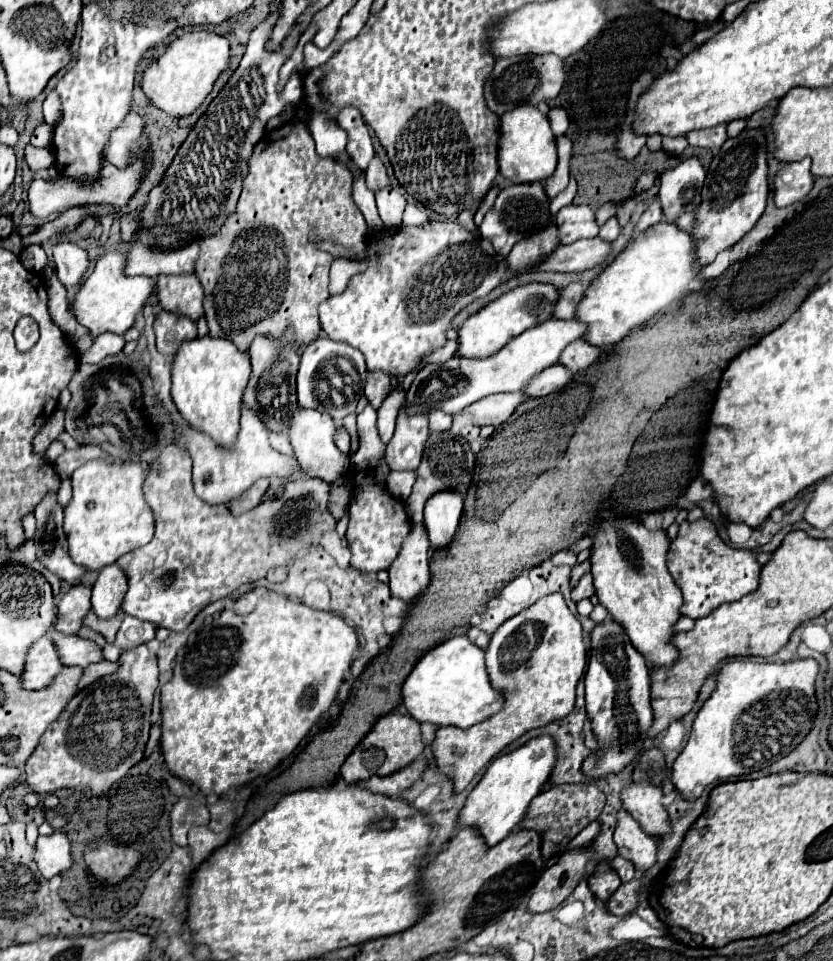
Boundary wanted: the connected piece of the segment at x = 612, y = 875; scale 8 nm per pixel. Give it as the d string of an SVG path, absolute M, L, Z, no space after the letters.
M600 862L600 864L596 866L596 870L594 870L594 874L588 878L590 890L592 890L602 902L606 902L606 900L610 898L610 894L612 894L620 884L622 884L622 882L620 882L618 874L616 874L606 862Z

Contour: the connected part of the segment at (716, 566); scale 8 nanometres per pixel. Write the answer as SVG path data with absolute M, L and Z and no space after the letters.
M700 518L692 524L680 524L678 536L672 540L668 550L668 572L682 590L682 616L692 620L708 616L724 602L734 602L746 594L752 594L752 590L758 588L760 580L760 564L756 562L756 554L750 550L726 546L716 534L714 524L706 518Z

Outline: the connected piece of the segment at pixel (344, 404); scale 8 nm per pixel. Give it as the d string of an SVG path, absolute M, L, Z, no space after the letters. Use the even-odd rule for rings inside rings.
M318 338L316 342L310 342L302 350L302 360L298 368L298 378L296 378L296 388L298 388L298 404L302 408L314 408L320 410L322 414L328 414L340 422L348 414L356 410L358 400L362 398L362 388L366 382L366 366L364 366L364 356L360 350L354 350L346 342L334 342L330 338ZM346 358L352 362L356 368L356 384L348 374L338 370L338 360Z

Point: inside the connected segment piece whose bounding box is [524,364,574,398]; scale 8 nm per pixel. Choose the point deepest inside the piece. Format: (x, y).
(556, 377)

